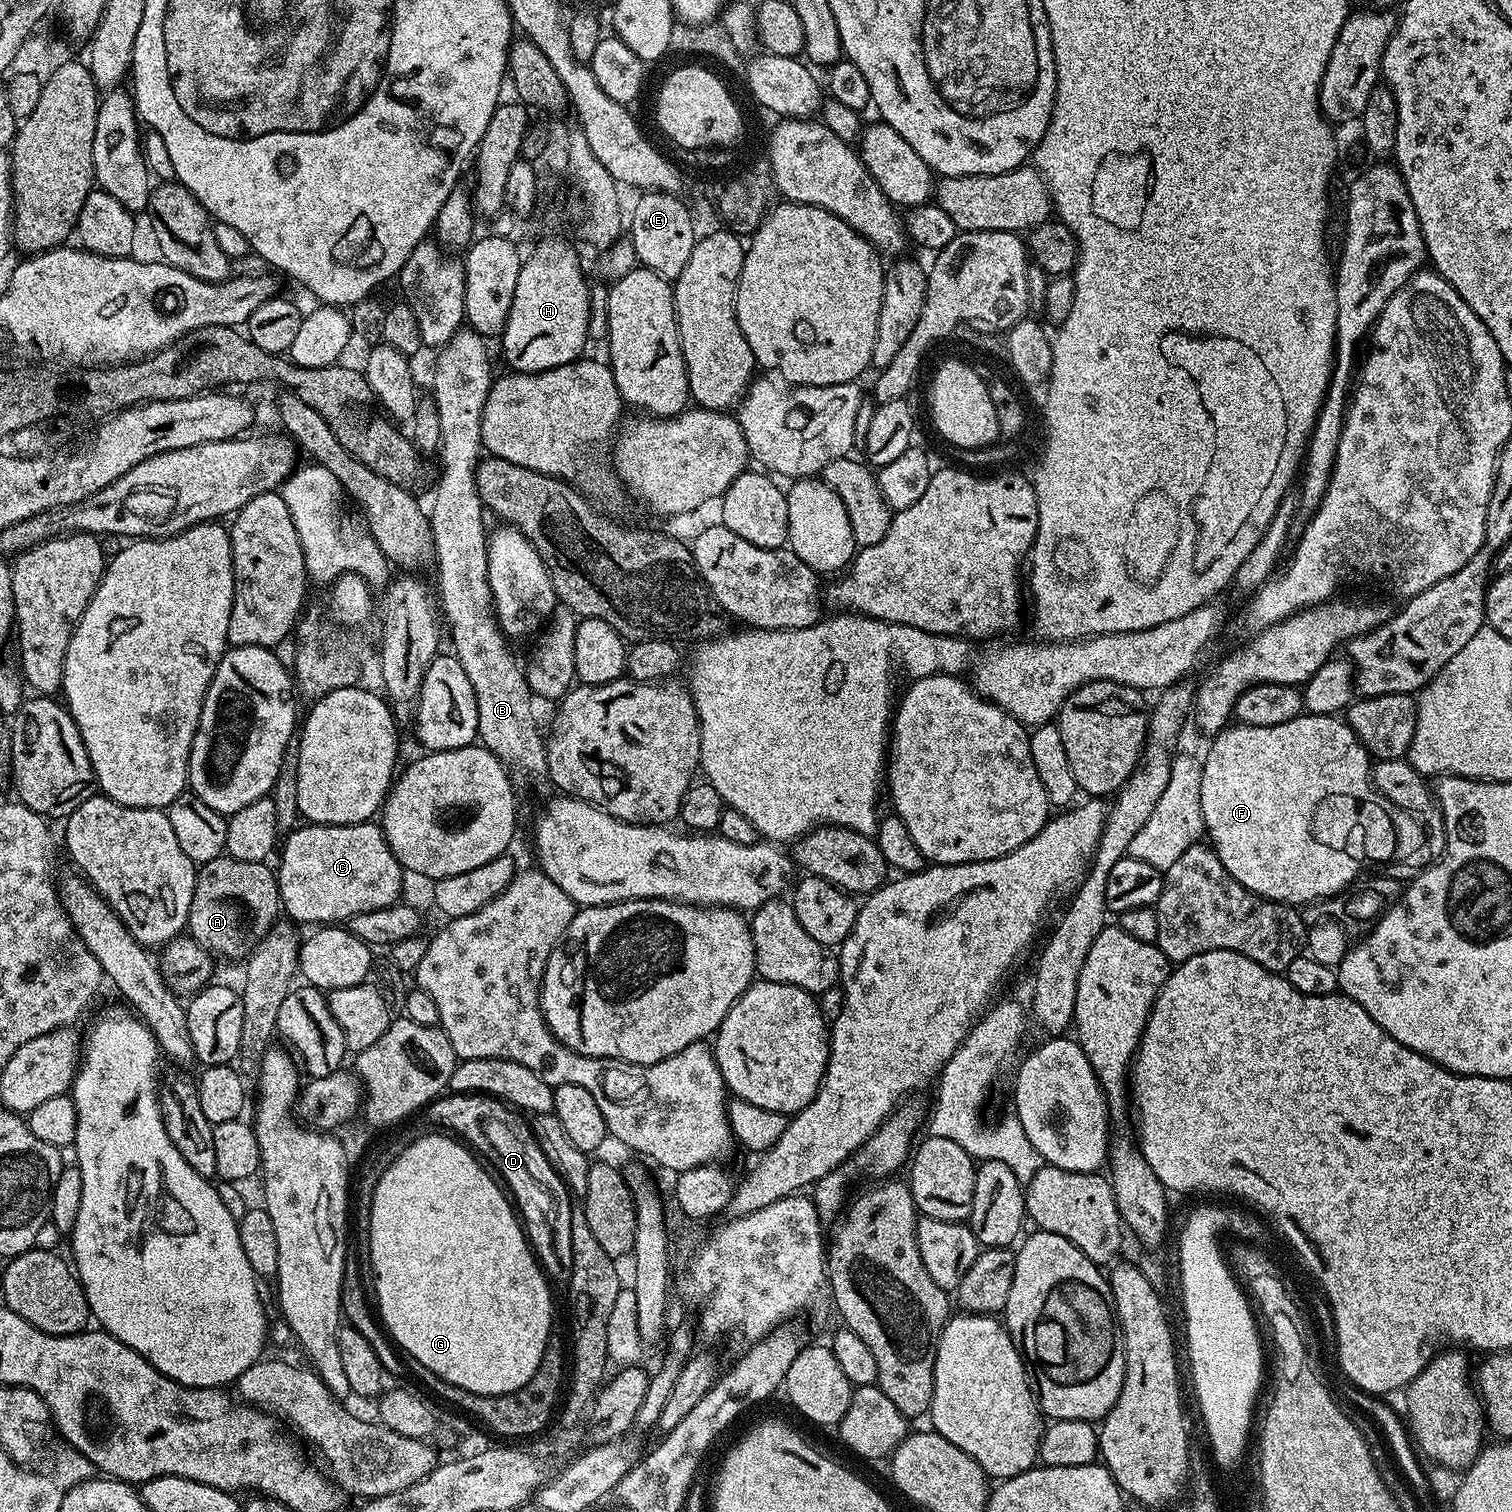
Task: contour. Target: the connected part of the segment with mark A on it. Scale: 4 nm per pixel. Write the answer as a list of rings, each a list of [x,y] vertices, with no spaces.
[[[227,854],[199,865],[187,931],[213,957],[247,961],[277,923],[282,908],[280,891],[275,871],[268,866],[265,861],[242,862]]]

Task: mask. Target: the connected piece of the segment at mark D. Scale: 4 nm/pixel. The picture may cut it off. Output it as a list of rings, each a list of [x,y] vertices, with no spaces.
[[[483,1094],[438,1096],[423,1109],[423,1116],[435,1135],[458,1142],[458,1146],[465,1148],[488,1171],[490,1178],[494,1178],[496,1185],[512,1201],[541,1269],[553,1281],[567,1282],[572,1277],[570,1218],[573,1197],[554,1166],[550,1166],[546,1154],[542,1154],[531,1123],[503,1100]]]

